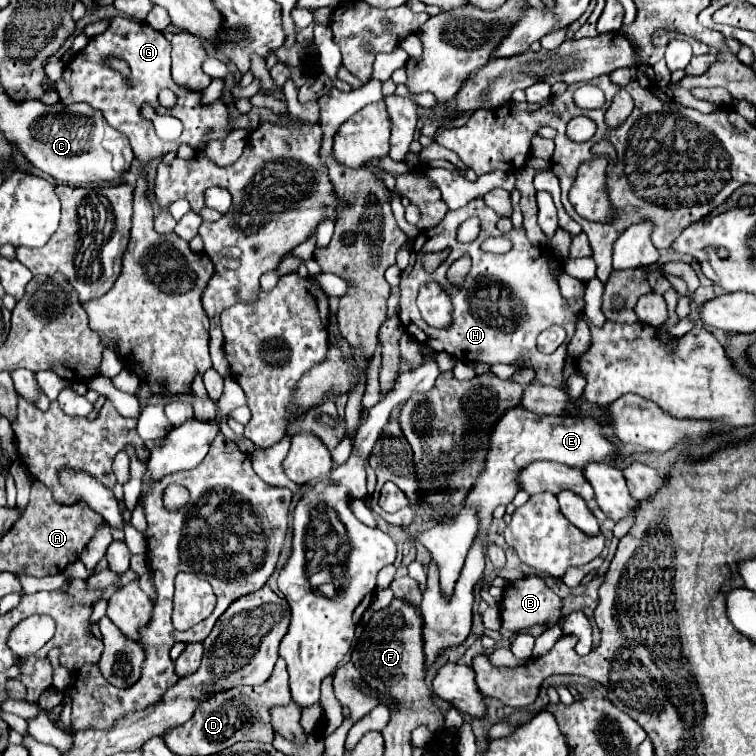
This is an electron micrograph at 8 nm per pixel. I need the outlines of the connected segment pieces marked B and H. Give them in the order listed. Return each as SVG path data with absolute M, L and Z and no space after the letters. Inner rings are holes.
M530 574L524 580L516 580L516 582L508 582L504 588L504 596L500 602L500 618L502 618L502 628L518 634L522 630L530 630L534 626L546 626L552 628L552 622L558 618L558 614L562 612L562 598L558 594L554 594L542 578Z
M482 198L472 200L468 206L460 208L460 210L450 210L444 220L418 234L418 238L414 240L414 246L422 246L422 250L412 252L410 254L410 264L408 268L402 272L402 282L400 282L400 320L404 324L404 330L414 336L422 346L434 348L434 350L444 350L450 356L454 356L456 360L464 360L464 362L486 362L486 364L512 364L518 360L518 356L526 358L526 366L536 370L536 380L538 384L548 384L548 386L562 386L562 368L564 368L564 358L566 358L566 344L570 342L572 334L574 334L574 322L578 318L578 314L584 308L582 300L566 300L560 296L560 288L556 284L556 278L552 276L550 268L554 264L554 256L548 252L548 248L536 248L528 242L524 230L512 230L508 234L502 234L496 224L502 216L498 216L496 212L492 212L490 206L486 206L486 202ZM468 218L480 218L482 226L480 226L480 234L476 240L464 244L458 242L456 232L460 228L460 224ZM496 236L508 236L508 240L512 240L512 250L506 254L492 254L492 252L484 252L480 246L484 240L488 238L496 238ZM444 246L452 246L452 254L432 272L428 274L422 266L422 258L430 252L442 252ZM470 252L472 258L472 270L466 276L466 286L464 288L454 288L448 280L446 280L446 270L448 266L460 258L462 254ZM426 282L438 282L452 298L452 322L448 328L434 328L428 326L416 306L416 298L418 298L418 290L422 284ZM496 302L504 302L506 308L510 310L504 316L496 316L496 310L484 310L482 306L488 304L496 304ZM558 324L566 330L566 340L564 346L556 348L556 352L552 354L542 354L536 348L536 338L542 330L546 330L546 326Z

